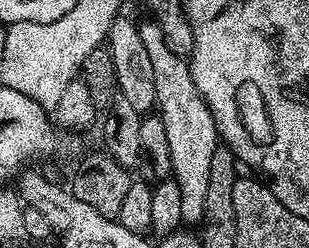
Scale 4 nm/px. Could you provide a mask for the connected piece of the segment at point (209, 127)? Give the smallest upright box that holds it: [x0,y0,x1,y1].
[139,20,219,224]

